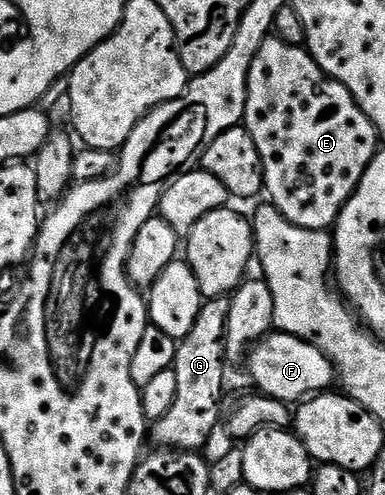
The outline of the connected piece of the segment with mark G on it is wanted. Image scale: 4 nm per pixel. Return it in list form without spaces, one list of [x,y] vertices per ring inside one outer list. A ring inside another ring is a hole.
[[[229,298],[225,299],[208,299],[205,300],[200,309],[200,314],[197,315],[196,321],[192,325],[191,331],[188,332],[188,337],[178,340],[178,348],[176,349],[176,357],[174,358],[173,371],[176,373],[176,402],[172,405],[172,409],[168,409],[168,413],[164,413],[164,417],[153,420],[152,423],[152,439],[158,442],[157,446],[162,449],[173,449],[175,451],[196,451],[201,452],[202,446],[209,441],[214,435],[214,430],[218,427],[218,422],[223,422],[224,411],[222,415],[222,386],[226,383],[226,366],[228,360],[226,357],[226,322],[228,321],[228,309],[230,308]]]

